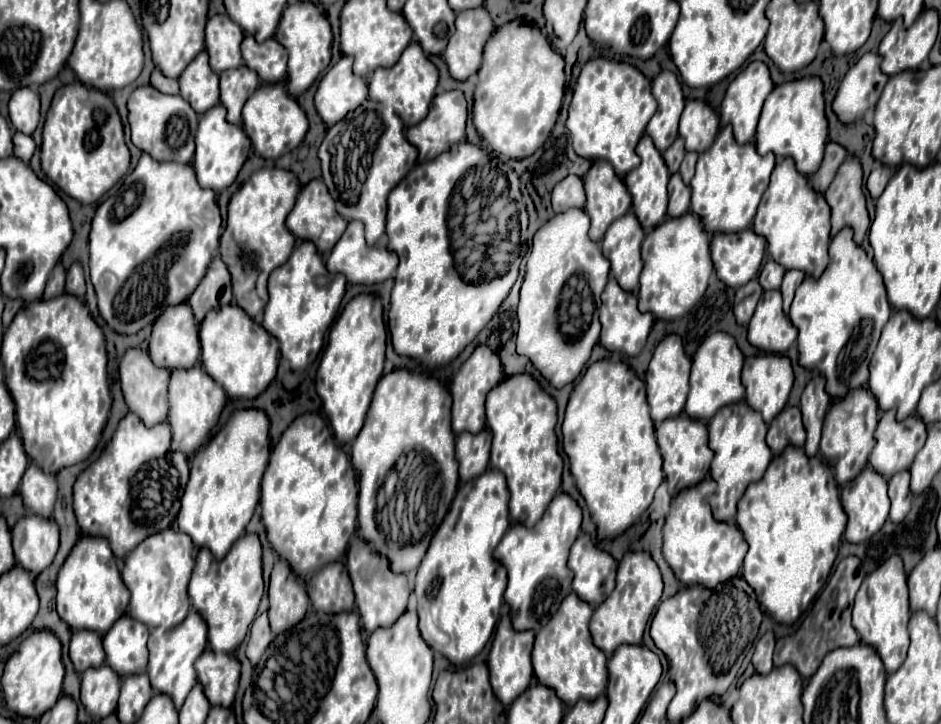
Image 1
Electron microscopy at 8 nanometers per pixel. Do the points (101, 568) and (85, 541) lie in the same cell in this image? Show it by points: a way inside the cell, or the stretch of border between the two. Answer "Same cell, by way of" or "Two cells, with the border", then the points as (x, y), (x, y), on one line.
Same cell, by way of (99, 569)

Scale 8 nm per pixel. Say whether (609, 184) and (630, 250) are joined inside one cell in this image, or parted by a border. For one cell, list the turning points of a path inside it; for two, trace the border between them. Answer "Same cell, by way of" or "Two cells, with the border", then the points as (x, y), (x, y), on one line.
Two cells, with the border (605, 234), (607, 233), (608, 226), (612, 225), (612, 222), (624, 217), (624, 214), (627, 214), (629, 209), (632, 208)

